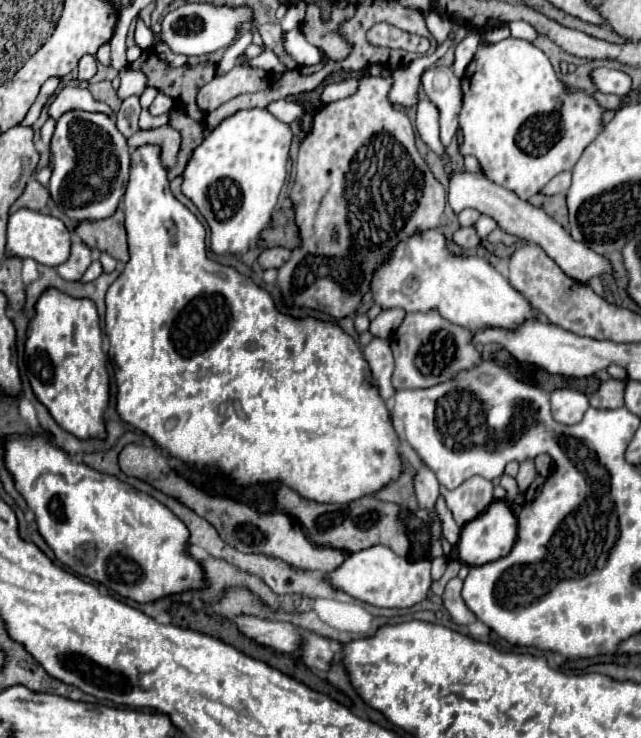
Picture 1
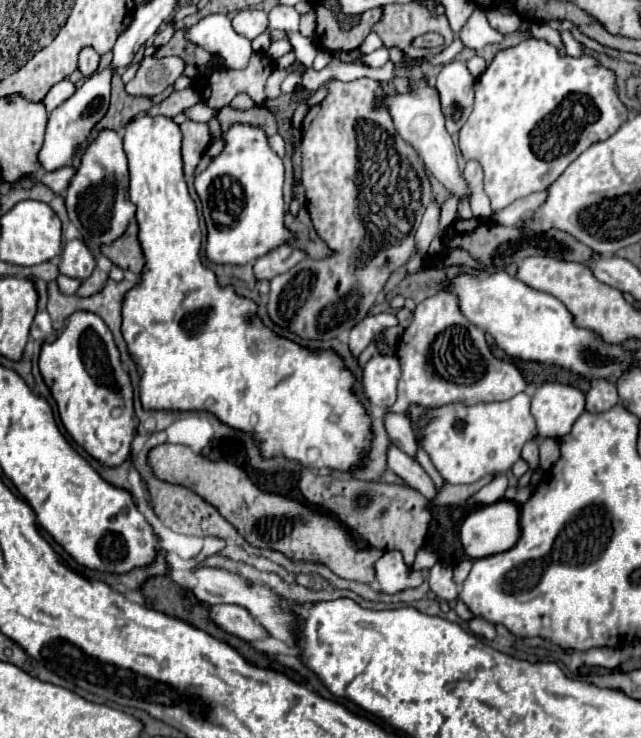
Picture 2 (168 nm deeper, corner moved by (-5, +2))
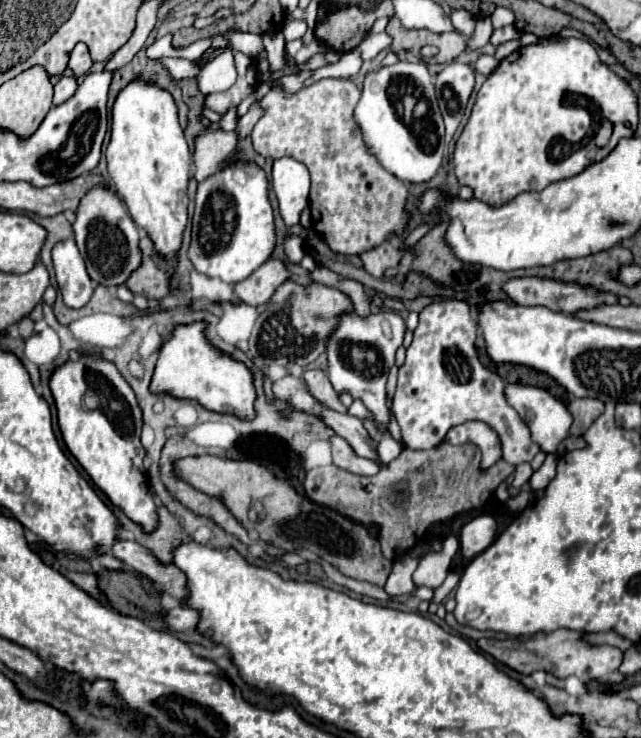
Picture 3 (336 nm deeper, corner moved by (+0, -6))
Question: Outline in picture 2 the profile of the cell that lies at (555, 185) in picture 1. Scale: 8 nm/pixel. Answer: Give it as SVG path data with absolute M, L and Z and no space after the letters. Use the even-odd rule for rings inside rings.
M543 189L543 191L537 191L537 193L529 195L529 197L517 199L509 207L505 207L503 211L495 213L491 219L497 221L497 223L501 223L501 225L515 225L525 213L535 211L537 207L541 207L541 203L545 203L545 195L549 195L549 189Z

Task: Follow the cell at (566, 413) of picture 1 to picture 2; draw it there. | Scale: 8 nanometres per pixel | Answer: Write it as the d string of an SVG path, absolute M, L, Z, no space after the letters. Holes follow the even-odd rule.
M545 383L531 399L531 413L537 421L539 437L559 439L567 435L583 411L585 395L571 385Z

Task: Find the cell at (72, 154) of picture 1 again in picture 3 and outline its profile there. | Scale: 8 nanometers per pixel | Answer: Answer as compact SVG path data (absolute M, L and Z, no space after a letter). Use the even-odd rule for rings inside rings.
M96 185L92 191L86 193L86 197L80 201L76 223L72 225L76 235L76 245L82 253L82 257L88 261L88 275L96 285L104 287L118 287L124 285L132 271L140 267L142 263L142 251L138 247L140 235L136 229L136 223L128 215L128 209L112 189L104 189Z

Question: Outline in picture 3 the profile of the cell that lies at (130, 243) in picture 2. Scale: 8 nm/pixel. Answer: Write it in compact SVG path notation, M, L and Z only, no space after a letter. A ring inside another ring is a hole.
M146 233L140 239L140 249L142 249L142 255L144 255L142 265L140 265L138 271L132 273L126 287L134 295L160 301L160 299L170 295L170 275L168 275L168 271L172 269L172 261L154 251L152 239Z

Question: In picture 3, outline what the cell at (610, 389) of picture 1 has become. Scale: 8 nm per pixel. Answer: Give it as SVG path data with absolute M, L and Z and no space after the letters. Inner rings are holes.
M572 399L568 403L568 411L574 417L570 435L582 435L584 431L588 431L594 419L604 413L604 403L600 403L598 399Z

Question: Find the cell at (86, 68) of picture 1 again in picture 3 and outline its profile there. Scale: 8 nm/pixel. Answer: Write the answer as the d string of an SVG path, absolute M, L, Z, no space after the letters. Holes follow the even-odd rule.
M78 43L72 53L70 53L70 63L68 67L74 71L76 77L82 77L90 71L92 67L92 59L90 59L90 53L88 53L88 47L84 43Z

